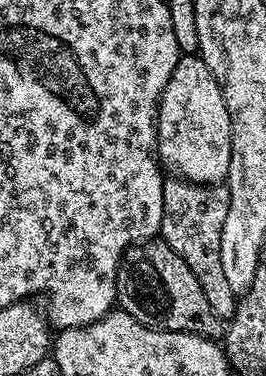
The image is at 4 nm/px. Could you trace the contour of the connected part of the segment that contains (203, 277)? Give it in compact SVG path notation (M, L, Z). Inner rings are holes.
M170 177L162 184L164 189L164 213L160 238L184 257L184 265L192 269L208 305L221 317L229 321L234 315L236 293L228 286L224 268L220 265L220 229L224 229L224 217L228 217L228 189L219 183L192 183L186 179Z

